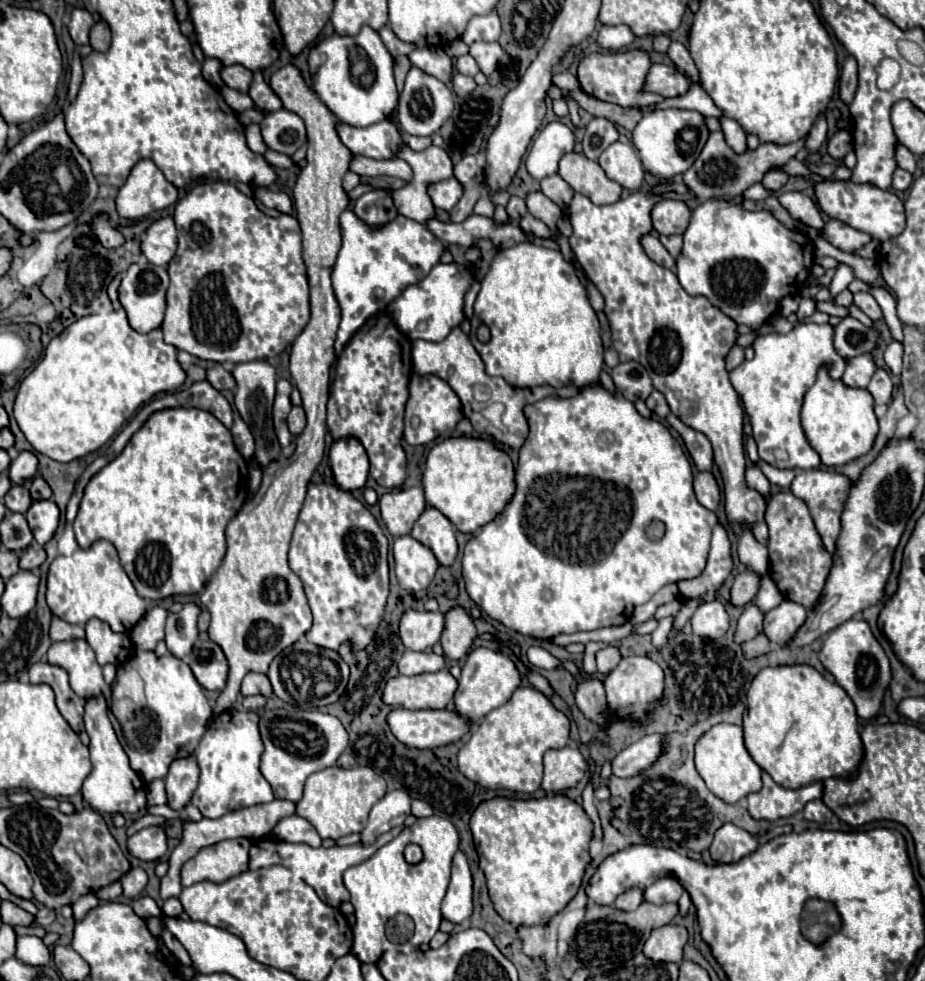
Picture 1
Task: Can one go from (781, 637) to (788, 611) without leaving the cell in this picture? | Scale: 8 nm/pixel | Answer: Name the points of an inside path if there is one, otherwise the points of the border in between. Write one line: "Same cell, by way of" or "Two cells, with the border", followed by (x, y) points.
Same cell, by way of (780, 624)

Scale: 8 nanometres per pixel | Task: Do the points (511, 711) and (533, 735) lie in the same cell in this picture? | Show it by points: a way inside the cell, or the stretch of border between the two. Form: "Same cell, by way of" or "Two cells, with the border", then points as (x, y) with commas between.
Same cell, by way of (531, 729)

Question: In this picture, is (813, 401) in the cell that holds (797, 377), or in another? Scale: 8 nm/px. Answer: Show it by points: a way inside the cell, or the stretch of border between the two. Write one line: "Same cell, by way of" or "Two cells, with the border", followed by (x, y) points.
Two cells, with the border (822, 369), (816, 376), (815, 384), (804, 394), (800, 414), (801, 427), (805, 432), (805, 437), (809, 441), (809, 445), (819, 454), (822, 467)

